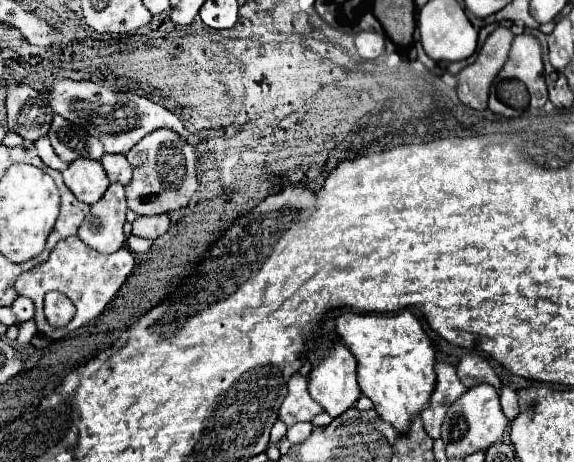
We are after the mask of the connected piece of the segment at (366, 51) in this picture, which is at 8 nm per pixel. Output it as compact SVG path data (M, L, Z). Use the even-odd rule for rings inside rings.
M358 32L356 48L364 60L374 60L384 52L384 36L378 32Z

